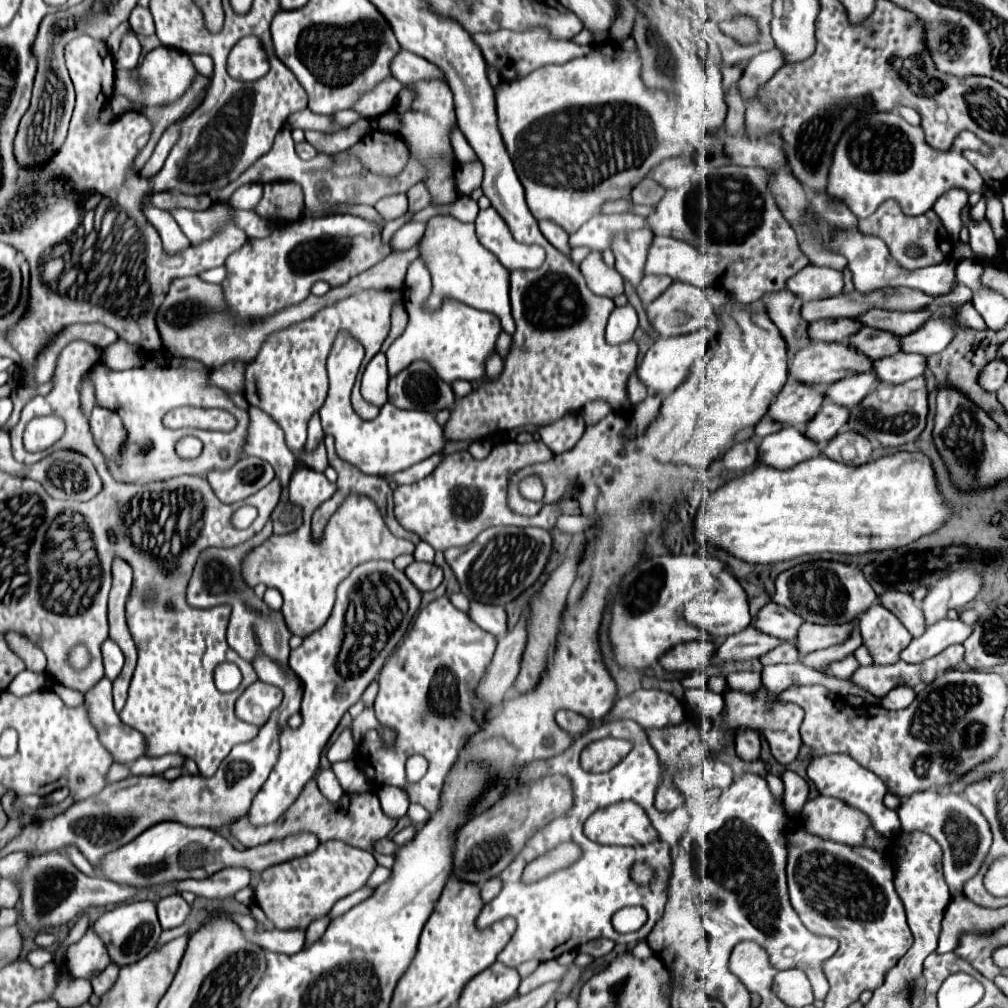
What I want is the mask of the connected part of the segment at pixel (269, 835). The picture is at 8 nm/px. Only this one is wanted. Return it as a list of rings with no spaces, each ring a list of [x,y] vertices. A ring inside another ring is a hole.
[[[308,781],[308,785],[304,787],[304,791],[300,793],[300,797],[296,799],[296,803],[280,817],[280,821],[266,825],[266,827],[252,827],[248,823],[248,817],[242,817],[240,821],[230,825],[232,837],[236,837],[240,843],[244,843],[246,847],[256,847],[260,843],[266,843],[270,839],[280,839],[292,833],[300,833],[300,831],[310,831],[316,833],[320,837],[320,841],[330,841],[330,839],[340,839],[348,845],[354,847],[362,847],[364,851],[372,851],[374,853],[374,845],[382,839],[388,837],[388,833],[394,829],[396,821],[386,817],[384,811],[380,809],[378,797],[376,793],[364,793],[364,795],[344,795],[342,801],[338,801],[336,805],[330,803],[328,799],[322,799],[316,781]]]

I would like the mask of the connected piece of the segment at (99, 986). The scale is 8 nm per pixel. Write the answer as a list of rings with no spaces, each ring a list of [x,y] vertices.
[[[110,963],[108,969],[104,969],[98,977],[92,979],[92,987],[94,987],[94,993],[96,993],[98,997],[102,997],[102,995],[116,983],[118,971],[120,971],[120,967],[116,967],[114,963]]]

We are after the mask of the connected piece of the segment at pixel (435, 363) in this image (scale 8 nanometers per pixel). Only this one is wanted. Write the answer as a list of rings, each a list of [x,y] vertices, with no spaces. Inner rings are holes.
[[[418,257],[408,267],[406,281],[404,281],[404,307],[408,311],[410,321],[404,333],[386,351],[390,377],[406,369],[412,361],[424,359],[424,361],[432,361],[432,367],[436,369],[438,377],[442,377],[448,383],[458,379],[466,379],[466,381],[482,379],[486,375],[484,365],[488,357],[494,353],[496,339],[502,331],[500,321],[492,313],[476,311],[456,301],[444,301],[440,309],[428,311],[426,299],[430,297],[430,291],[432,291],[432,283],[430,283],[428,267],[424,259]]]

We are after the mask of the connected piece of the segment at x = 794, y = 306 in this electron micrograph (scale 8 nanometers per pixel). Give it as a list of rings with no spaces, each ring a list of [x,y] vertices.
[[[790,291],[764,295],[764,307],[784,335],[790,359],[798,353],[798,349],[804,349],[808,343],[812,343],[808,339],[808,323],[800,317],[800,305],[802,303]]]

